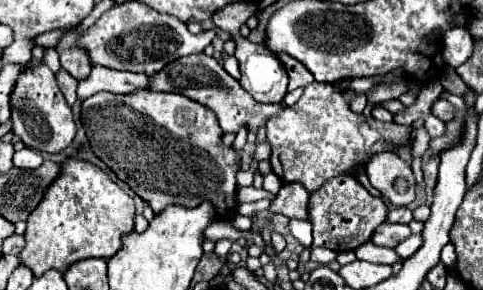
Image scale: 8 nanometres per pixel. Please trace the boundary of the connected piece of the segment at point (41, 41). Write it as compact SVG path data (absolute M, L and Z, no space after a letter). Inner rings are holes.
M67 27L65 29L57 29L50 32L43 33L36 38L34 38L35 46L41 47L56 47L57 43L61 40L61 37L67 32L69 29L73 27Z

